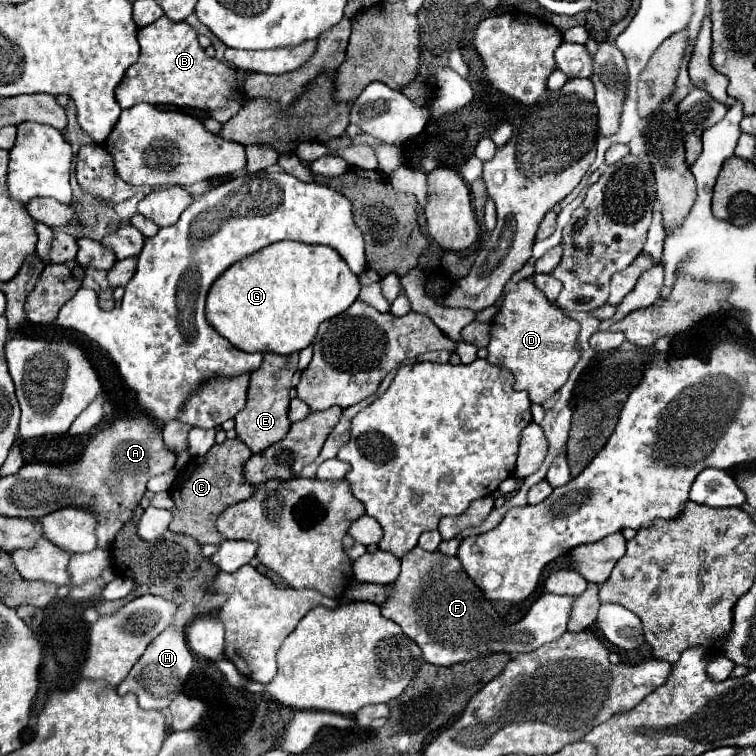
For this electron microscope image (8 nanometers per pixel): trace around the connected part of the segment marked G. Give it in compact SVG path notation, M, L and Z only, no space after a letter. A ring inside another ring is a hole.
M279 241L269 247L255 251L243 261L233 263L217 281L211 285L205 303L205 317L213 329L225 337L231 345L247 353L279 353L291 355L305 349L317 333L317 327L343 313L359 297L359 277L351 273L337 251L323 245L305 245L295 241Z

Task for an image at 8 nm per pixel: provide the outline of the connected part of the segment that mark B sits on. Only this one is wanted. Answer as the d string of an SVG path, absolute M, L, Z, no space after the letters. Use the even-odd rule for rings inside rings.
M161 17L155 23L139 29L139 45L141 53L137 63L125 71L115 89L115 99L121 109L129 109L137 103L149 103L215 111L223 109L229 99L247 99L241 85L251 73L229 67L215 57L207 57L205 49L197 41L195 29L189 23L173 23L171 19Z

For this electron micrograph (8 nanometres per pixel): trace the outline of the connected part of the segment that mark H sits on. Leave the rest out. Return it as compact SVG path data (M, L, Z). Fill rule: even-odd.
M185 601L179 605L175 619L181 619L181 625L171 625L165 633L161 633L153 643L149 643L147 651L143 657L133 665L129 675L117 685L117 693L135 693L139 699L141 709L165 709L181 691L187 675L191 673L193 667L193 653L187 647L185 635L183 635L183 625L191 621L193 617L193 601Z

